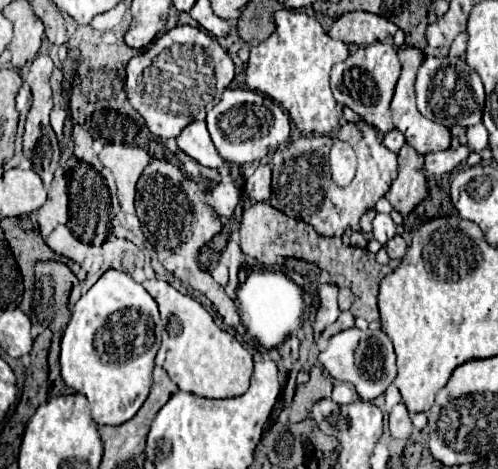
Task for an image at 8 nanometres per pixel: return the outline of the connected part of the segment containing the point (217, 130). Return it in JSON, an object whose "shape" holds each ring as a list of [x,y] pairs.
{"shape":[[[238,88],[226,90],[222,100],[206,116],[208,132],[220,156],[232,164],[248,164],[262,160],[268,152],[274,152],[290,136],[290,118],[280,106],[276,106],[268,96],[258,92]]]}

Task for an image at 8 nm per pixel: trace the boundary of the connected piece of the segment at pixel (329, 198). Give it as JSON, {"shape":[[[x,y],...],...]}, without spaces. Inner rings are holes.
{"shape":[[[348,122],[336,132],[336,138],[348,142],[358,154],[356,176],[346,188],[336,186],[330,178],[328,152],[334,136],[314,136],[314,134],[300,136],[298,140],[286,144],[284,148],[278,148],[272,160],[270,204],[276,210],[288,214],[290,218],[310,224],[322,236],[342,236],[346,228],[358,232],[362,214],[374,210],[376,202],[388,192],[392,180],[398,174],[396,154],[380,142],[376,130],[370,124],[362,122],[362,132],[360,132],[356,124]]]}

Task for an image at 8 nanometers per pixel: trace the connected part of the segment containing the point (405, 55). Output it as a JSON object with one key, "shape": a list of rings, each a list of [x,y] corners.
{"shape":[[[402,46],[398,48],[398,56],[400,56],[400,64],[402,64],[402,74],[398,78],[396,84],[396,92],[390,104],[392,110],[392,120],[394,126],[406,136],[406,142],[416,148],[420,154],[428,154],[428,152],[436,152],[436,150],[448,150],[450,148],[450,130],[446,126],[440,126],[438,122],[432,122],[428,118],[424,118],[420,114],[420,110],[416,108],[416,94],[414,94],[414,80],[420,68],[420,62],[424,60],[424,52],[416,46]]]}

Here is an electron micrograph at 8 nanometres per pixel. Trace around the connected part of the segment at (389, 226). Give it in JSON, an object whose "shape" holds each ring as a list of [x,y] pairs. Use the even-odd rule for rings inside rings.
{"shape":[[[376,214],[372,220],[372,226],[374,226],[374,238],[380,244],[386,244],[396,234],[396,224],[392,222],[390,214]]]}

